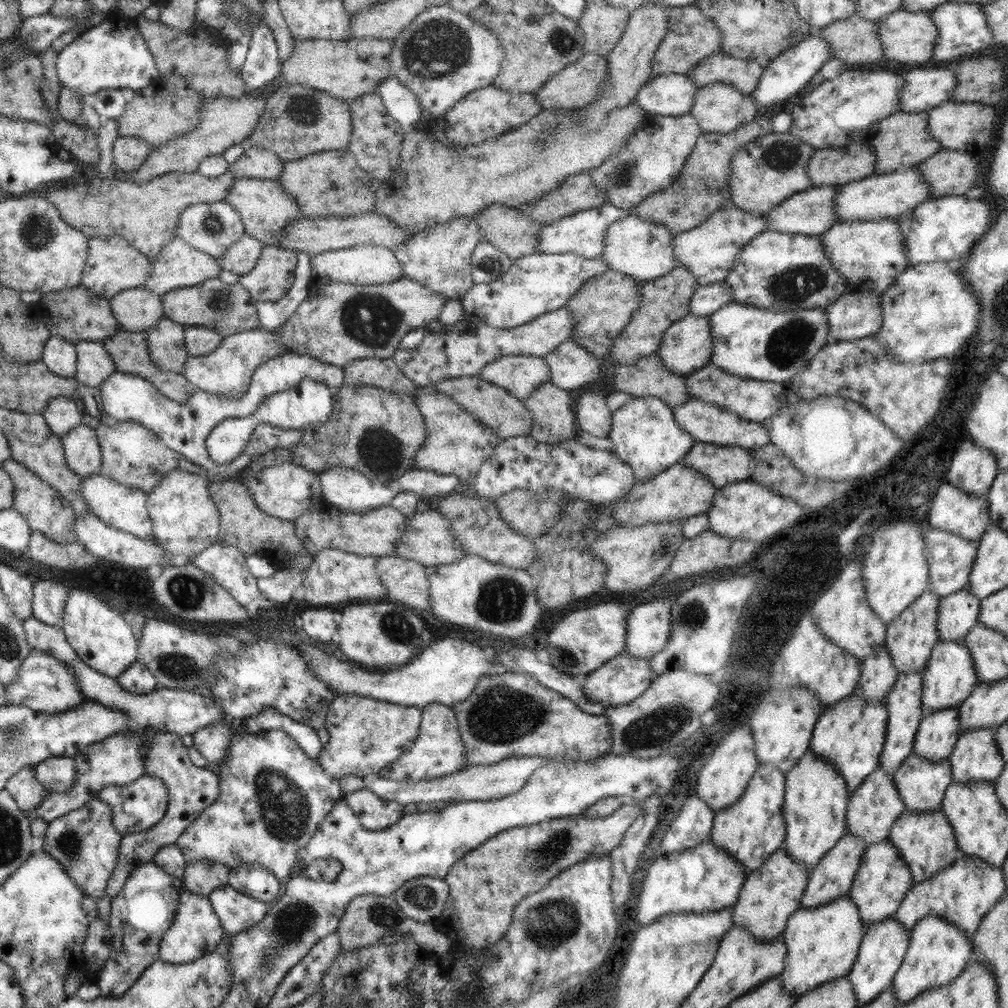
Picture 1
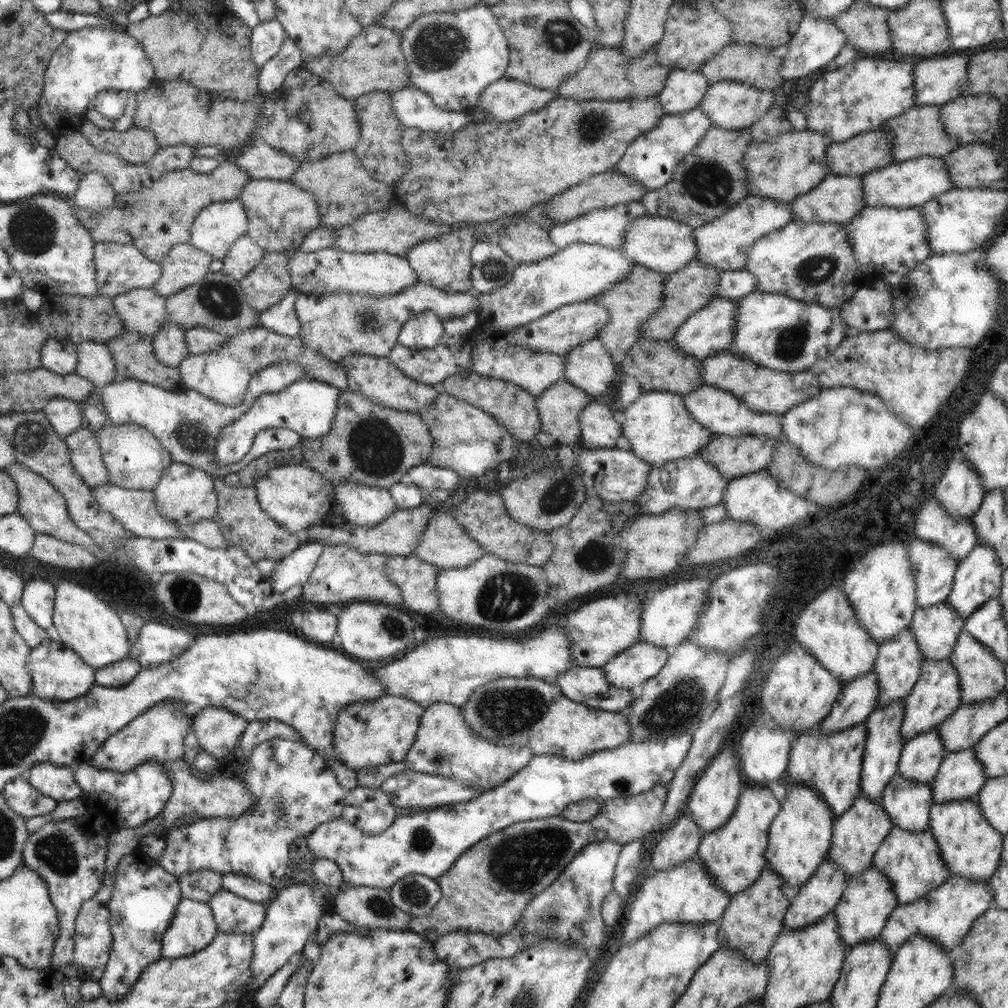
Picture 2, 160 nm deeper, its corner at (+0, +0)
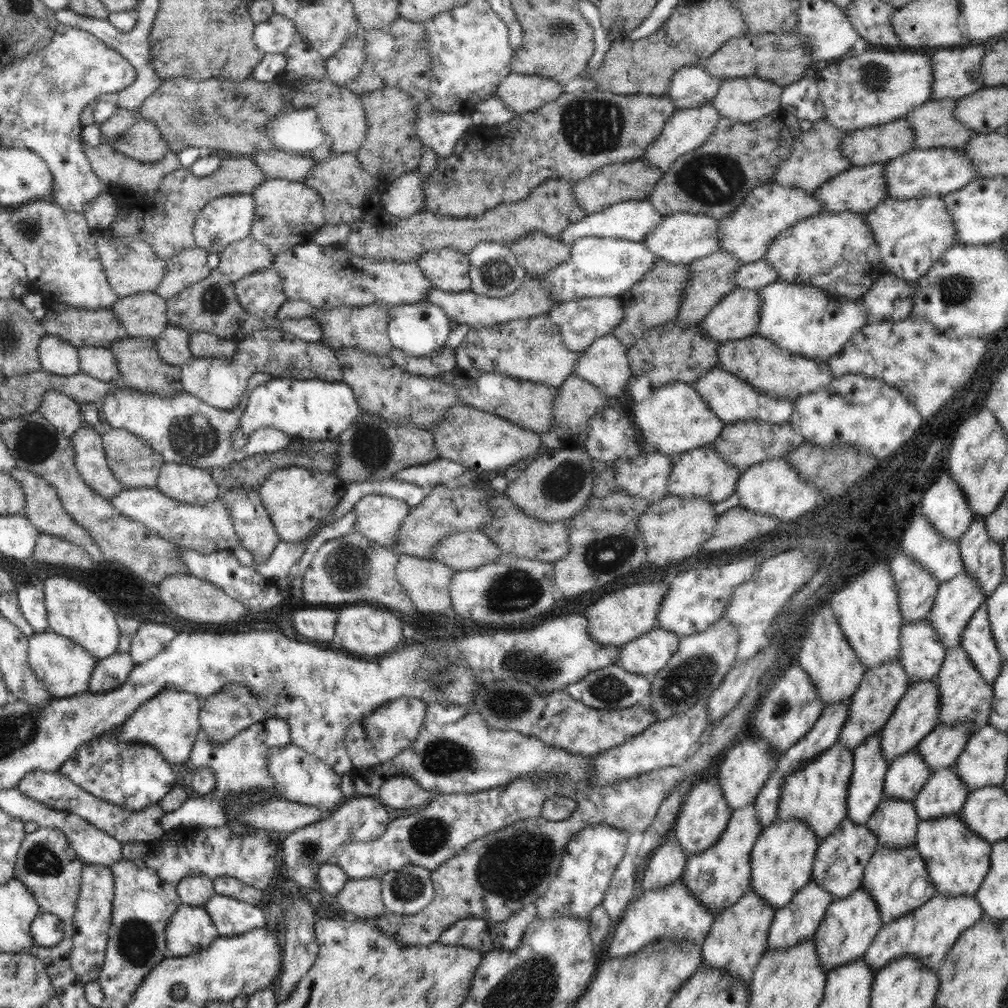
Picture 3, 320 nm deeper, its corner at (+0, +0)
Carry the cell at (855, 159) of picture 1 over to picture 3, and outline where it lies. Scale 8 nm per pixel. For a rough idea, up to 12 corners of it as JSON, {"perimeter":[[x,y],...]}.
{"perimeter":[[904,118],[850,131],[841,153],[854,166],[913,149]]}

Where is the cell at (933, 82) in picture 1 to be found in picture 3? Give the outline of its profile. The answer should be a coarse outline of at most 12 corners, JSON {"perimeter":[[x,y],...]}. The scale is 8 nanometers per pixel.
{"perimeter":[[983,43],[945,47],[931,57],[932,100],[984,87]]}

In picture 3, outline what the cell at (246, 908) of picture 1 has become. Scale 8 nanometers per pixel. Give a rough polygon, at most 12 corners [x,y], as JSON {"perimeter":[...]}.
{"perimeter":[[214,894],[202,906],[219,937],[266,926],[264,912]]}

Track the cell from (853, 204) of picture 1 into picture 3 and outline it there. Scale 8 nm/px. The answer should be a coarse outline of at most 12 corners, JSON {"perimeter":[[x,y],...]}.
{"perimeter":[[963,149],[886,163],[888,198],[942,197],[976,179]]}

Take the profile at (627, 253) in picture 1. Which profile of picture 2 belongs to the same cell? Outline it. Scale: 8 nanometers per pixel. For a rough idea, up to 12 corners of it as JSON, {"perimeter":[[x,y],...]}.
{"perimeter":[[645,215],[621,249],[636,265],[668,274],[696,258],[693,228]]}

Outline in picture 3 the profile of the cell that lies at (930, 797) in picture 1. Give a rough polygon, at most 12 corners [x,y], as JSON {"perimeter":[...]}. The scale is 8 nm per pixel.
{"perimeter":[[883,798],[866,824],[878,845],[915,844],[914,801]]}

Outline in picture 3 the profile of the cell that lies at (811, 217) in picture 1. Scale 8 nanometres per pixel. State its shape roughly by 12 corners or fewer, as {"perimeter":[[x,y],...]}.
{"perimeter":[[884,163],[851,165],[818,188],[828,214],[888,199]]}

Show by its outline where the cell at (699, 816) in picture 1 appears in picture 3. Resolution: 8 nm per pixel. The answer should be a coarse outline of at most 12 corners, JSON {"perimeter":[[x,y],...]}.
{"perimeter":[[670,836],[641,869],[638,886],[657,890],[682,877],[687,858]]}

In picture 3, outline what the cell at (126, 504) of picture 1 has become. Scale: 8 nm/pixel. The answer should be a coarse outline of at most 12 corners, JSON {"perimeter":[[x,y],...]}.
{"perimeter":[[157,487],[123,488],[110,502],[177,547],[241,545],[219,498],[180,503]]}

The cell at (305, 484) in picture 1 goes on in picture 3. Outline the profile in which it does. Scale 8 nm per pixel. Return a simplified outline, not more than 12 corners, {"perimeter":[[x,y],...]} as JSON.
{"perimeter":[[286,467],[257,490],[282,542],[303,542],[346,484]]}

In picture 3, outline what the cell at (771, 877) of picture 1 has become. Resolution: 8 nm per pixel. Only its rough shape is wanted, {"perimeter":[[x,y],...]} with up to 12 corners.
{"perimeter":[[748,890],[720,911],[701,968],[749,982],[776,908]]}

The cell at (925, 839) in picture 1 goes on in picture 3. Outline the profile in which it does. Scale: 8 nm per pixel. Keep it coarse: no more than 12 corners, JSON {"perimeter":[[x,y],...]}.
{"perimeter":[[878,845],[861,886],[882,924],[937,894],[915,845]]}

